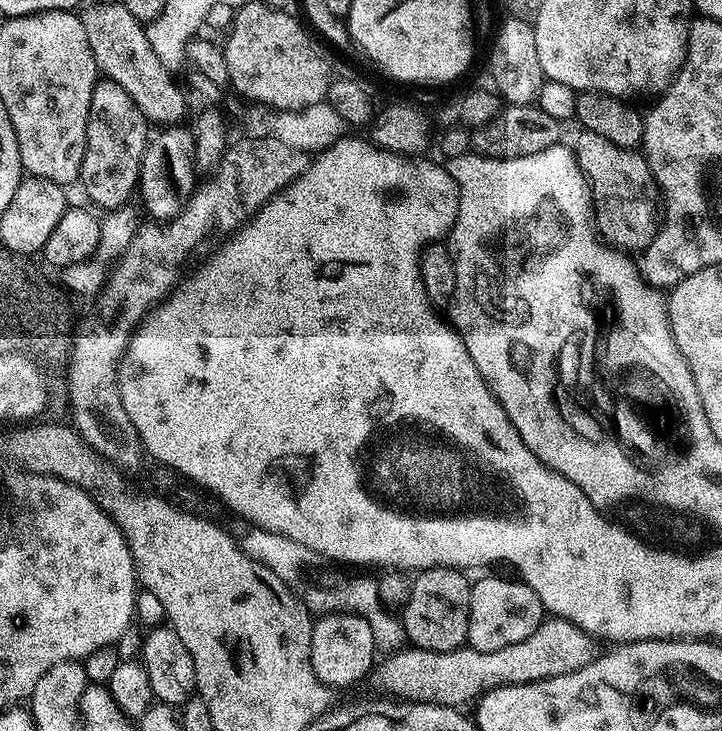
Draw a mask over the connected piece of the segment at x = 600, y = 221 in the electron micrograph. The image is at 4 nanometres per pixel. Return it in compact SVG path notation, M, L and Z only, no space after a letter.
M578 131L574 151L592 196L592 219L599 239L624 254L640 254L656 237L658 189L643 151L623 148L601 135Z

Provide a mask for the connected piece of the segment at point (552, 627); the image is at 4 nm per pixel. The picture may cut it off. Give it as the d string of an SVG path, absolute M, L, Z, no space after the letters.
M545 618L530 634L530 638L525 638L522 642L514 642L514 646L506 646L503 650L492 650L490 652L479 652L467 646L455 648L449 652L431 652L421 648L404 646L401 652L392 652L388 657L381 659L375 665L371 673L370 681L380 692L385 692L385 697L396 702L407 702L409 704L441 704L447 708L459 709L460 704L471 705L473 701L484 695L484 693L495 688L505 688L515 684L529 684L538 682L546 678L554 678L562 674L570 674L574 670L582 670L591 660L595 660L598 655L596 649L597 641L594 636L582 630L574 622L561 620L559 618Z

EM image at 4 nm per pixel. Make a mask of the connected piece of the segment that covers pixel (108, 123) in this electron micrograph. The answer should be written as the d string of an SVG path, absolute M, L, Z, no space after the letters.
M101 79L94 86L94 94L90 98L90 114L86 122L86 150L82 158L80 167L79 187L84 187L84 192L88 195L87 203L95 206L97 209L106 208L105 210L123 209L124 203L128 199L133 199L140 183L140 163L144 148L148 145L150 139L150 123L143 116L142 111L126 91L121 86L116 85L112 80Z

